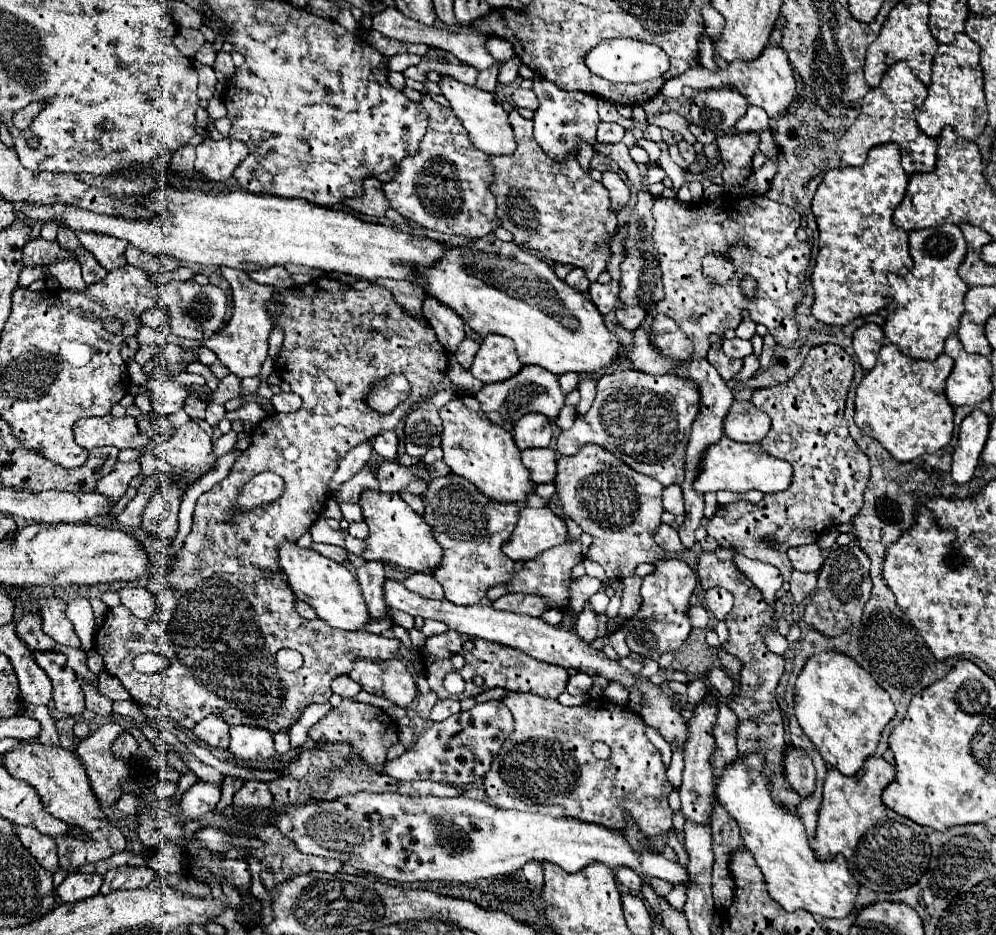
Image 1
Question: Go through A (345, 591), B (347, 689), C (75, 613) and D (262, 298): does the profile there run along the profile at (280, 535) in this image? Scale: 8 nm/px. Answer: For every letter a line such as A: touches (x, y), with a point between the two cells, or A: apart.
A: touches (283, 570)
B: touches (335, 678)
C: touches (93, 638)
D: touches (270, 312)

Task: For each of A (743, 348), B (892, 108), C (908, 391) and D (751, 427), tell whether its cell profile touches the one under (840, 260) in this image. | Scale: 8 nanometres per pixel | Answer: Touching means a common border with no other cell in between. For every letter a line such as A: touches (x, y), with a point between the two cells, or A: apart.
A: apart
B: touches (877, 145)
C: apart
D: apart

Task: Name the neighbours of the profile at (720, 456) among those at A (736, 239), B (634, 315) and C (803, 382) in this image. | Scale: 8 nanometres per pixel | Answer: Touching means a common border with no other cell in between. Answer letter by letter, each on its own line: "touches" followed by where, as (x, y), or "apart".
A: touches (698, 467)
B: apart
C: touches (783, 460)

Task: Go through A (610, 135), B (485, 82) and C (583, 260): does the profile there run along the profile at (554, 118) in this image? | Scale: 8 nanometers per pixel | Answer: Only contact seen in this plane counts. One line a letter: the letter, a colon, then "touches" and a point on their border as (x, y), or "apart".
A: touches (596, 130)
B: apart
C: touches (544, 150)

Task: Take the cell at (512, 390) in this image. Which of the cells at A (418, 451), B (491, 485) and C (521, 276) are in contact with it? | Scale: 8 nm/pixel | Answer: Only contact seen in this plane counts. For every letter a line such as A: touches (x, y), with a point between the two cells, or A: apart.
A: apart
B: touches (489, 417)
C: touches (542, 368)

